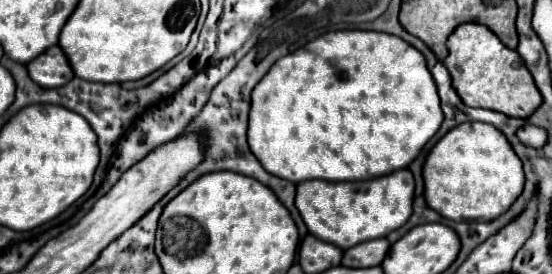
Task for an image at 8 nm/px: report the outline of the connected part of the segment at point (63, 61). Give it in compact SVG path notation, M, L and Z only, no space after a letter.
M58 45L48 47L48 51L32 59L32 63L28 63L28 73L40 87L48 87L48 89L62 87L74 77L72 67Z

